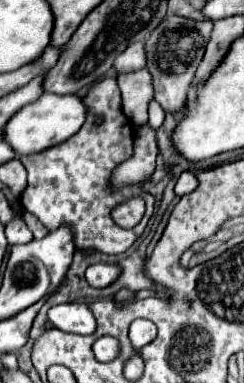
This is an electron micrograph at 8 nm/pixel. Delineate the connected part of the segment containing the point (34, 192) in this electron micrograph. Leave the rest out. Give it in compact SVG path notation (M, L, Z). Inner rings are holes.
M109 76L99 80L97 84L93 84L93 88L89 88L83 100L87 104L87 120L77 134L73 134L63 144L57 144L43 152L19 156L29 174L27 188L21 194L19 204L25 212L35 214L49 230L57 230L59 226L69 224L75 244L93 244L99 252L121 254L127 252L131 244L143 234L153 214L155 198L149 192L145 192L141 184L131 184L115 192L109 190L113 170L133 156L135 140L135 126L123 114L117 80ZM97 118L103 118L101 124L95 122ZM127 196L141 196L147 202L143 220L131 230L119 228L111 218L111 208L123 202Z

